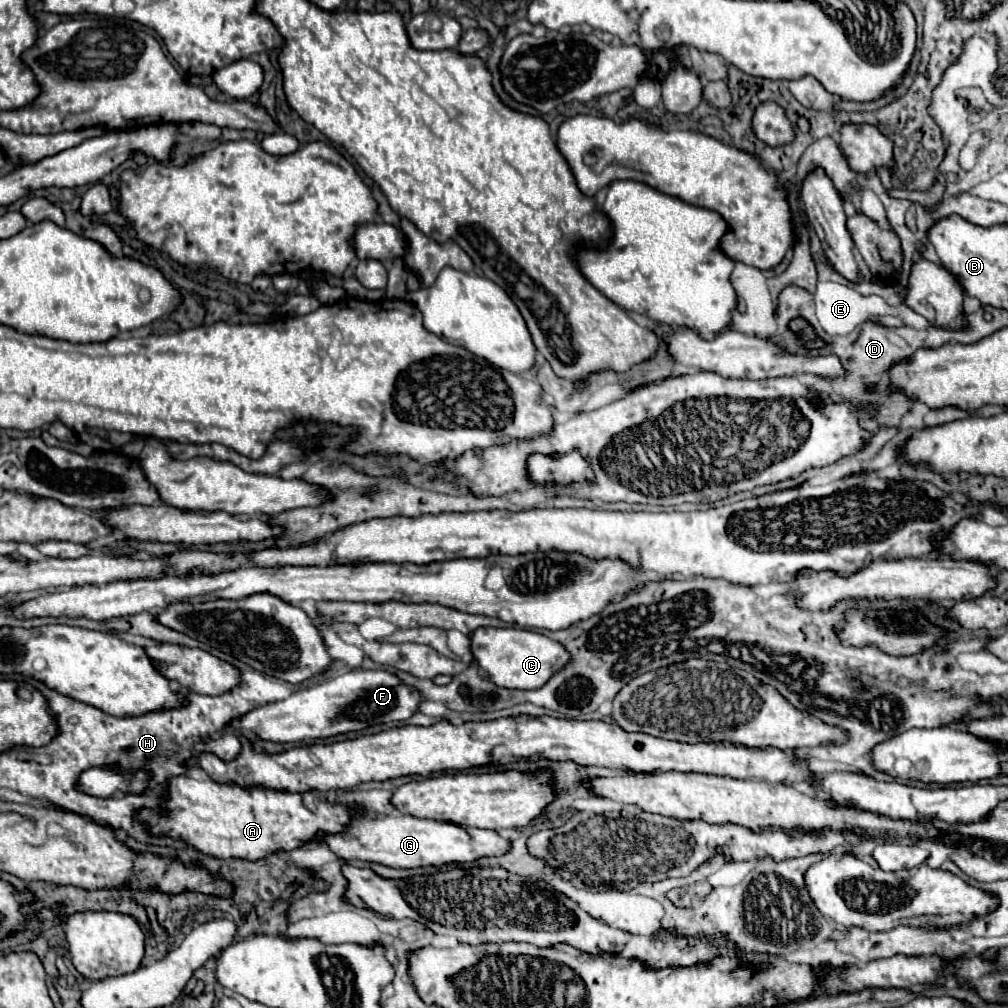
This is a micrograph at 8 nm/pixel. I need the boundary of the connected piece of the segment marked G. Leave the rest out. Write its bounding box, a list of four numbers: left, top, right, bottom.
[325,816,511,868]

